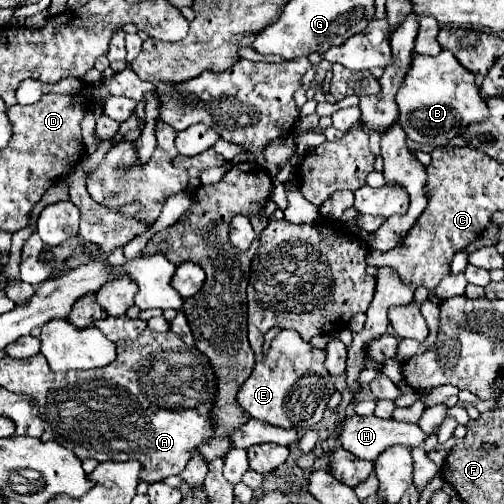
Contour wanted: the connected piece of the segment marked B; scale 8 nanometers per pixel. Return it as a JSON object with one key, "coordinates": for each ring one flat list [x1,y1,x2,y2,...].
{"coordinates":[[442,50,438,56,414,56,398,94,398,124,410,140,430,146,446,146,458,136,466,124,478,124,490,116,486,100,474,82,474,74,466,72,452,52]]}

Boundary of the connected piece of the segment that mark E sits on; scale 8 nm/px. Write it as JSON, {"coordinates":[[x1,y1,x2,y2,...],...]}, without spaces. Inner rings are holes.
{"coordinates":[[282,330,268,350,268,354,256,362,250,378,238,392,238,404,258,420,264,420,282,428,296,428,300,432,312,428,322,420,330,396,336,392,332,376,324,368,324,352,306,344,298,332]]}

